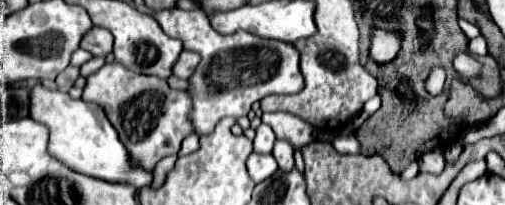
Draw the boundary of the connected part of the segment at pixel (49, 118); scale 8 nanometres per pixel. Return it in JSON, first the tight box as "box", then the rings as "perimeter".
{"box":[30,85,152,189],"perimeter":[[[36,85],[30,91],[30,117],[48,127],[50,155],[58,157],[58,161],[62,161],[64,165],[70,165],[76,173],[92,175],[112,183],[124,181],[134,185],[136,189],[152,183],[152,173],[140,167],[130,167],[126,147],[118,141],[118,133],[114,131],[114,127],[98,105],[86,103],[82,99],[76,101],[68,93]]]}

